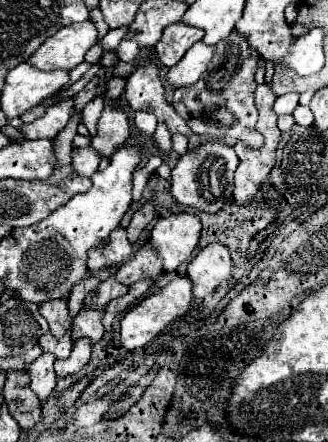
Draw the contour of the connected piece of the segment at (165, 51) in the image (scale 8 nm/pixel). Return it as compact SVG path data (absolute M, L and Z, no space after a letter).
M174 23L166 27L160 41L154 45L154 51L164 67L172 67L184 57L184 53L192 47L192 43L200 39L202 39L202 31L194 27L186 27L184 23Z

